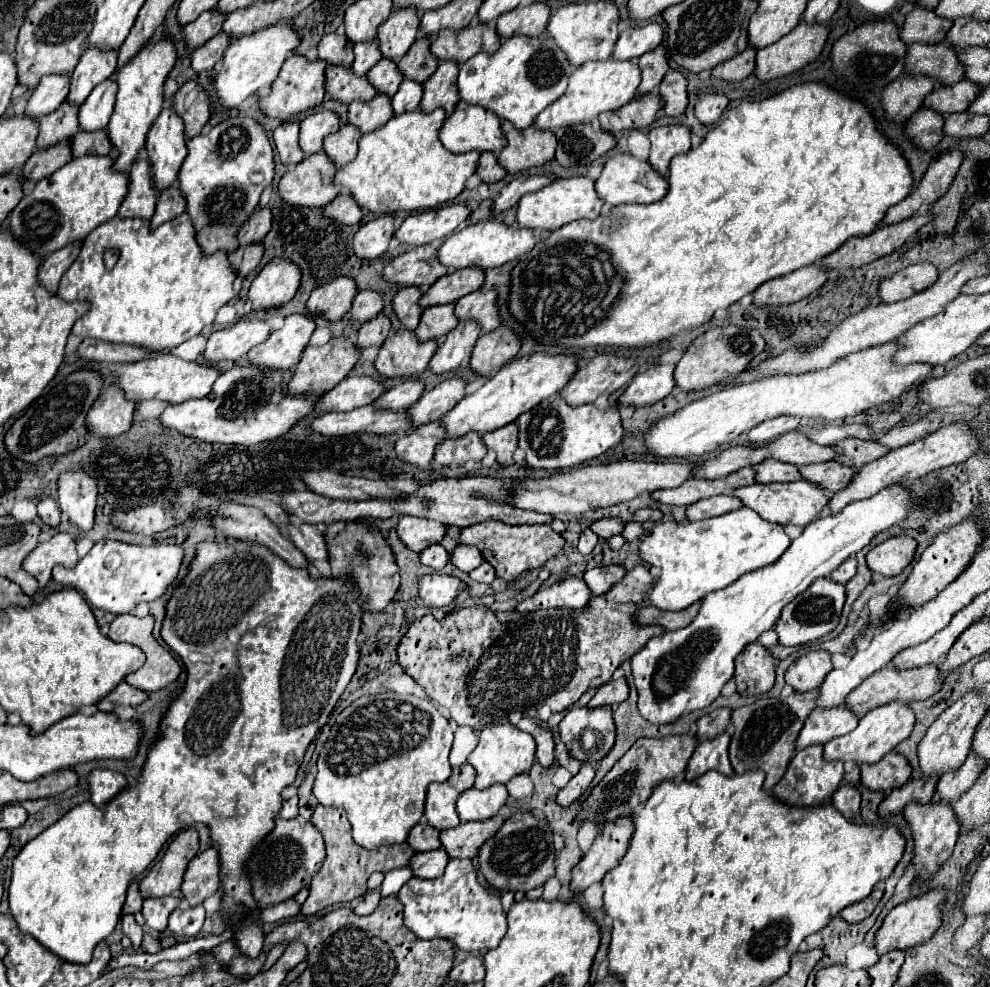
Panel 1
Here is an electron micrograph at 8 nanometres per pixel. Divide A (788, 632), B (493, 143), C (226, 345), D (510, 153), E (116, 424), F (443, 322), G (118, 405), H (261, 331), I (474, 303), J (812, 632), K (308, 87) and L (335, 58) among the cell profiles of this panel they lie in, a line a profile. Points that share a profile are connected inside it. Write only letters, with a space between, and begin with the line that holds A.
A J
B
C H
D
E G
F
I
K
L

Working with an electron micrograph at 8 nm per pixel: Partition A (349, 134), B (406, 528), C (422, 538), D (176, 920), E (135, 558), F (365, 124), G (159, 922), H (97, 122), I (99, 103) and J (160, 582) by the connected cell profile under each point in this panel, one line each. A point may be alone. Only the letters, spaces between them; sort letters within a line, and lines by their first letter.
A
B C
D
E J
F
G
H I

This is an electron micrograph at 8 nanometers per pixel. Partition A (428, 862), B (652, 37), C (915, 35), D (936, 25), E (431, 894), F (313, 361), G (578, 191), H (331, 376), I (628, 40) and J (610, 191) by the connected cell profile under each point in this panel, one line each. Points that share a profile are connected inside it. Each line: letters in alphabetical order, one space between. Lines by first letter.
A
B I
C D
E
F H
G
J

